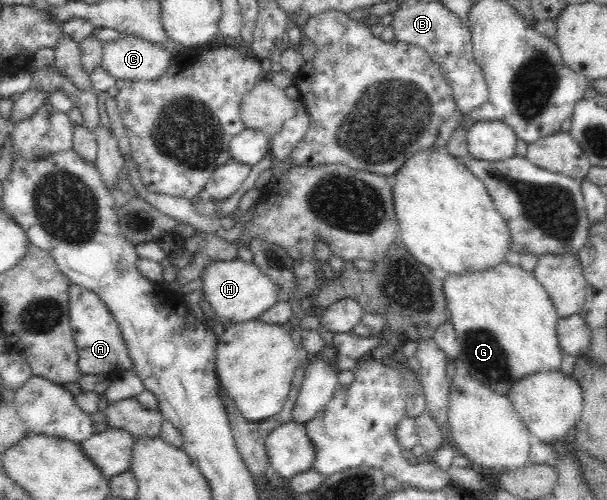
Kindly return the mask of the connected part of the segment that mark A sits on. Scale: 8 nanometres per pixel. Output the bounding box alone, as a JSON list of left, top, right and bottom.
[69,284,135,379]

